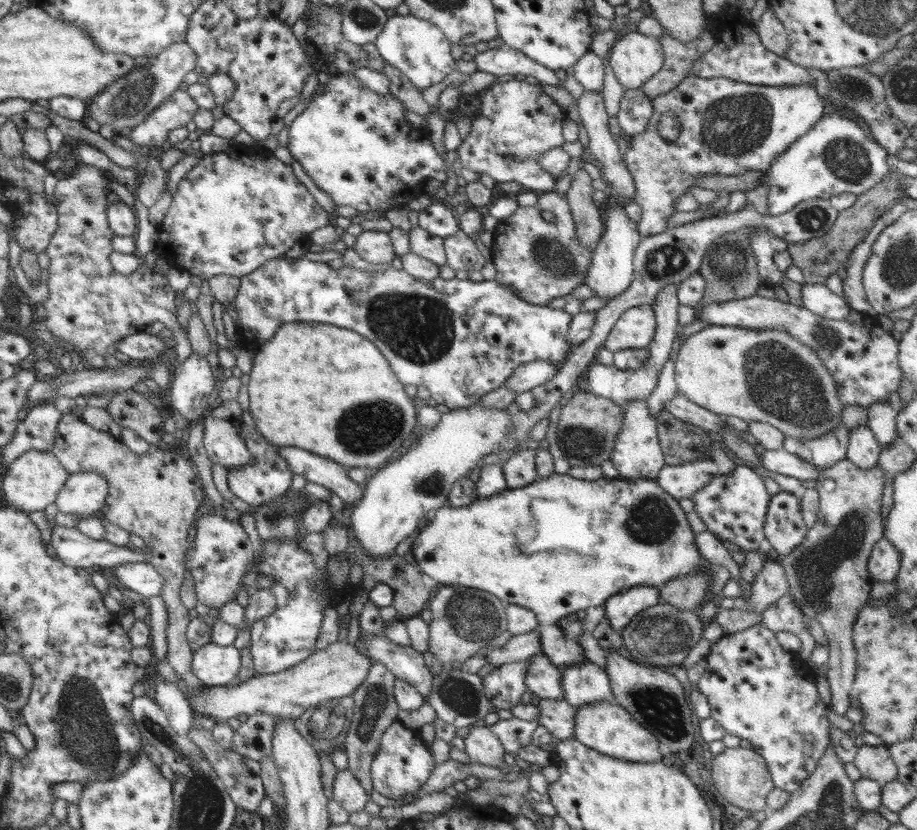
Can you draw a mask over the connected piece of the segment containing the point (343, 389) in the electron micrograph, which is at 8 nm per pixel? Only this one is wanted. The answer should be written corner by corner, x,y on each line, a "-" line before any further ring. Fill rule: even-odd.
296,322
286,323
279,326
272,338
263,342
254,353
253,365
251,368
250,383
248,384
249,394
249,412
253,416
256,430
276,447
298,446
298,448
307,450
312,454
317,454
321,457
329,458
347,468
365,468
369,470
382,466
384,462
398,460
408,450
410,440
414,436
414,428
416,428
417,417
416,408
414,407
413,399
411,399
404,391
404,387
394,372
392,372
391,364
386,360
386,357
381,353
381,350
370,342
365,336
353,330
343,329
339,326
334,326
328,323
321,322
-
334,356
346,356
346,370
338,370
338,366
334,364

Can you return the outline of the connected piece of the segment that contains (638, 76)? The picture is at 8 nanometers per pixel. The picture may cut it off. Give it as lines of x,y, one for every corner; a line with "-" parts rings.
636,31
619,34
605,63
625,89
637,89
662,68
663,60
658,39

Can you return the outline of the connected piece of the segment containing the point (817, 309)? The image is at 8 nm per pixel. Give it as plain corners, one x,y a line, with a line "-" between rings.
801,284
803,306
808,310
834,320
842,320
850,314
851,308
842,297
830,291
826,285

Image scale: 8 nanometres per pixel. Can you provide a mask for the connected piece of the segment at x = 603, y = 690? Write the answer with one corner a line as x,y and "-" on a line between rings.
576,663
562,669
561,685
563,699
573,707
591,702
614,702
610,679
596,663

